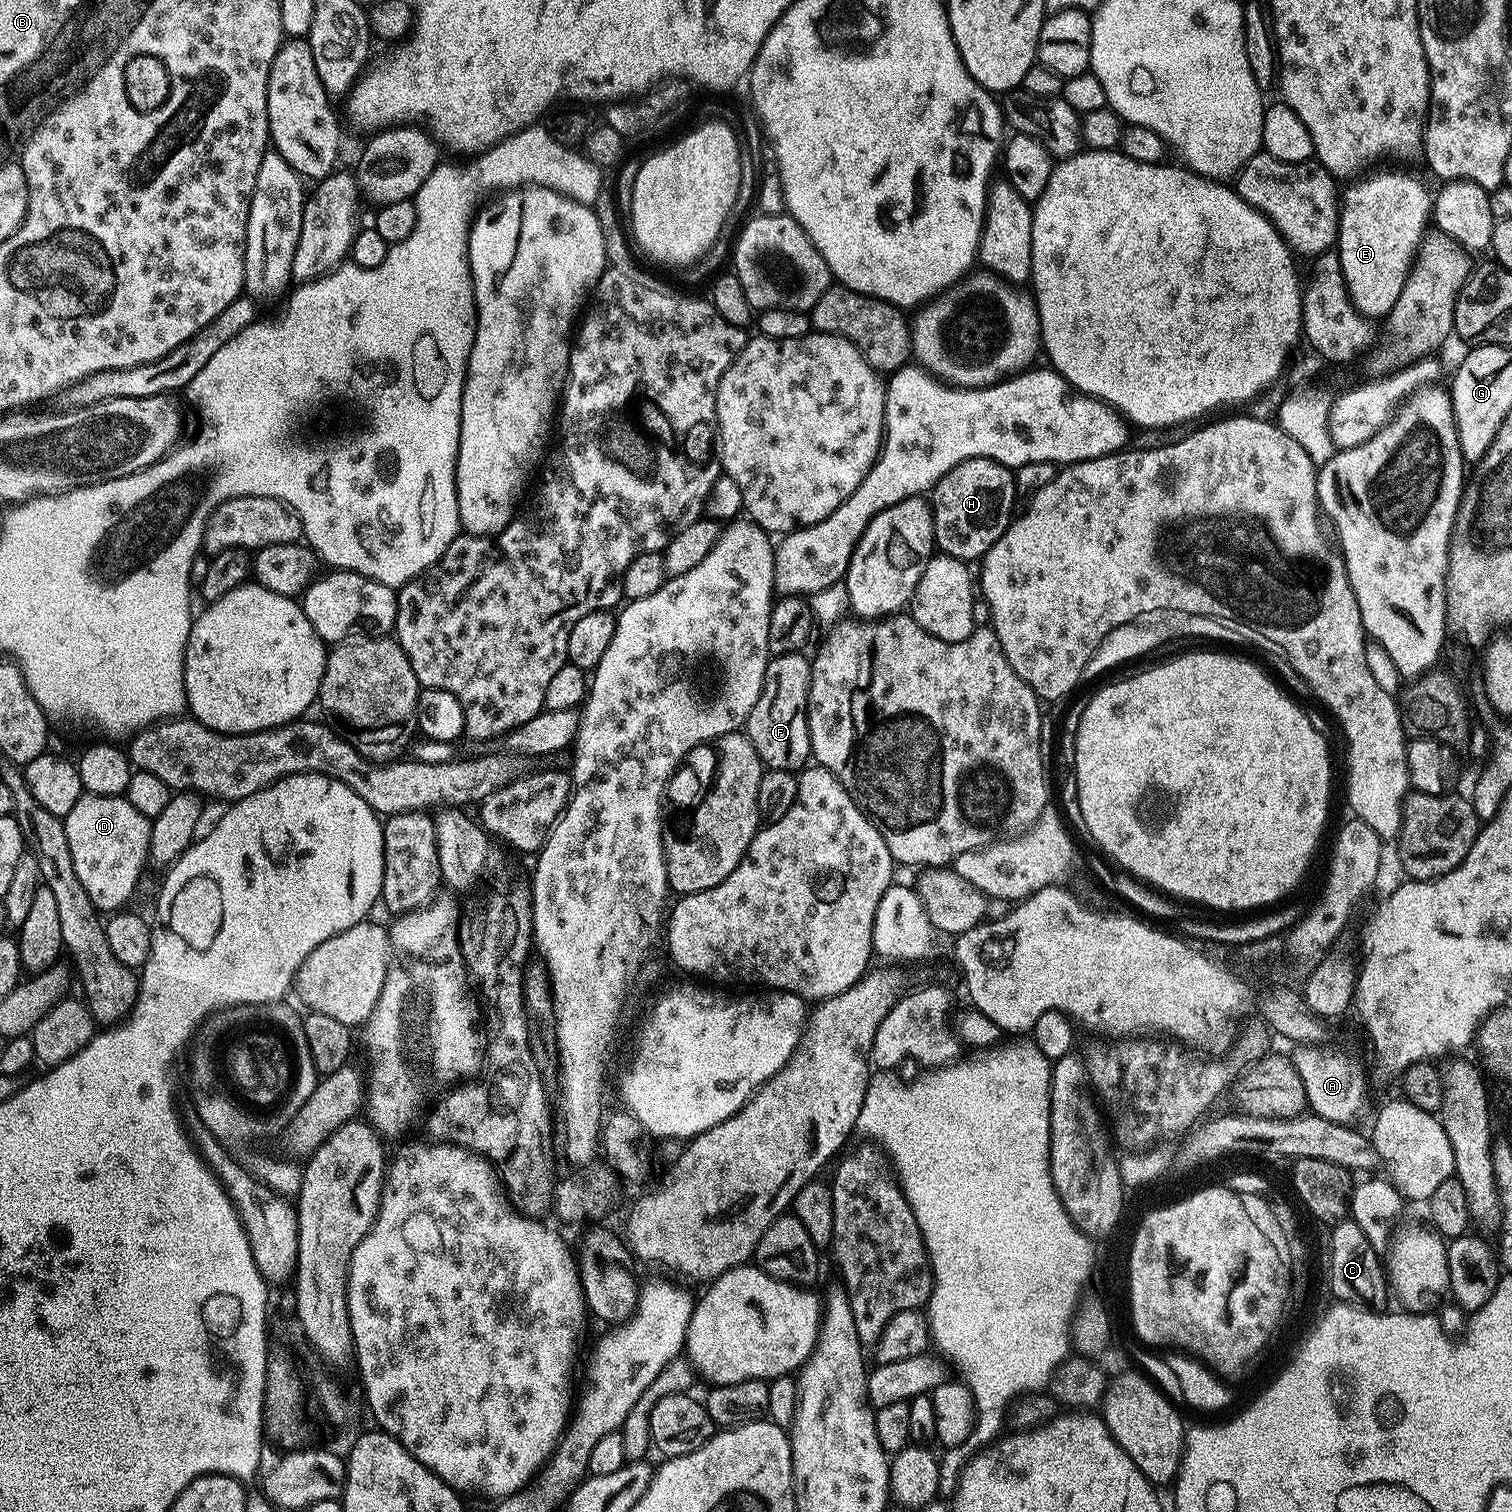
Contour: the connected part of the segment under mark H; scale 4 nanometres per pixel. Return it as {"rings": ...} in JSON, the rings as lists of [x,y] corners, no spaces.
{"rings":[[[986,458],[967,460],[950,469],[930,493],[935,547],[965,562],[984,557],[1014,519],[1015,481],[1013,469]]]}

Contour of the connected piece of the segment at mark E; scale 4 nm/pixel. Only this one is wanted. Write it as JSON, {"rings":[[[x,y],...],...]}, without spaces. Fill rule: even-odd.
{"rings":[[[1376,172],[1348,189],[1343,189],[1340,207],[1340,228],[1336,233],[1335,251],[1340,253],[1340,265],[1353,306],[1369,318],[1385,317],[1392,311],[1406,278],[1412,272],[1416,252],[1430,228],[1433,193],[1416,176],[1408,172]]]}

